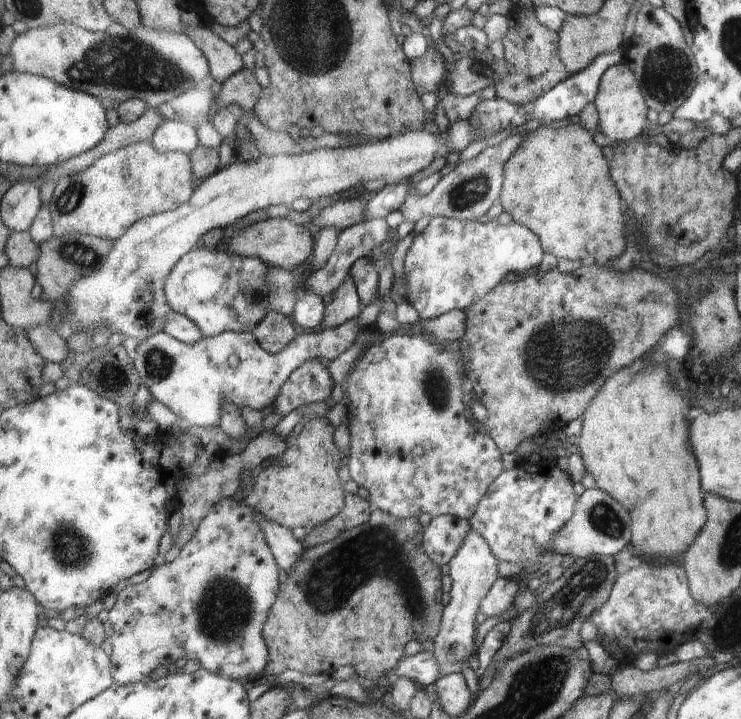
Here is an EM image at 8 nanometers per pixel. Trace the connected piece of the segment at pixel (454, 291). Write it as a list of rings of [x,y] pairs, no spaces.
[[[494,215],[486,223],[464,218],[432,217],[424,231],[415,236],[407,252],[402,270],[405,290],[398,300],[410,303],[420,320],[435,319],[454,309],[466,312],[477,300],[489,295],[503,280],[506,281],[506,276],[511,280],[516,277],[515,274],[522,274],[539,266],[542,256],[544,249],[541,242],[538,242],[536,234],[530,232],[526,225],[514,221],[502,224]]]

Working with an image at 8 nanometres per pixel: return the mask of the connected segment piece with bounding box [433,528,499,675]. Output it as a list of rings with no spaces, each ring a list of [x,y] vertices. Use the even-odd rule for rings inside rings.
[[[470,530],[466,535],[465,542],[461,544],[460,550],[449,562],[449,577],[451,578],[450,600],[442,617],[442,628],[438,636],[434,638],[434,654],[440,662],[442,675],[461,673],[468,658],[476,652],[474,647],[474,635],[477,632],[478,623],[476,614],[481,608],[485,596],[497,582],[498,569],[497,557],[493,555],[488,542],[478,532]]]

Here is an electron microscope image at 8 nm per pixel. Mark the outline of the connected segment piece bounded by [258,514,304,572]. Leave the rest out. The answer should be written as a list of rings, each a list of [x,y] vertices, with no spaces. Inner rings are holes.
[[[260,514],[258,516],[262,530],[265,532],[265,539],[268,541],[278,564],[286,572],[292,570],[302,556],[303,544],[294,537],[290,529],[280,526],[274,521],[269,521]]]

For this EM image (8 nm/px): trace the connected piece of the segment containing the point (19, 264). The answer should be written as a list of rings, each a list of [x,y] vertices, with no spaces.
[[[13,231],[6,243],[5,252],[8,254],[9,265],[12,268],[30,269],[40,256],[41,245],[33,241],[29,231]]]

